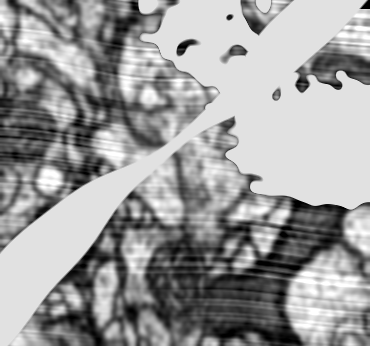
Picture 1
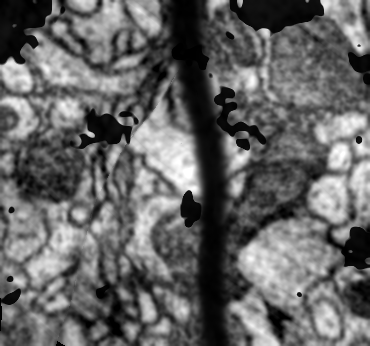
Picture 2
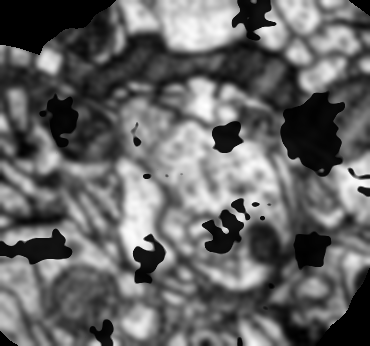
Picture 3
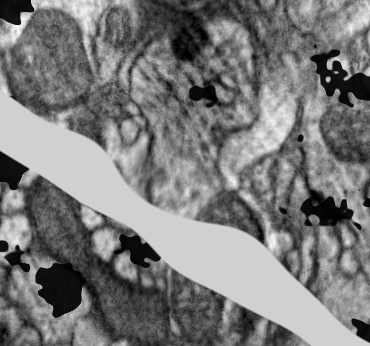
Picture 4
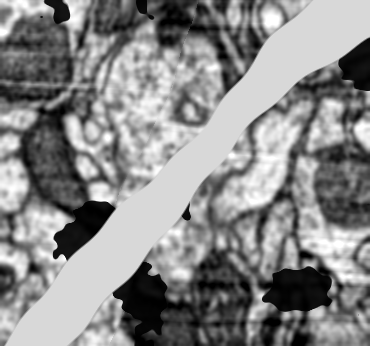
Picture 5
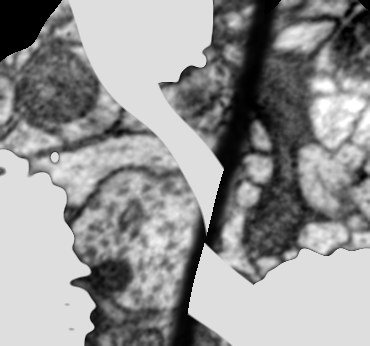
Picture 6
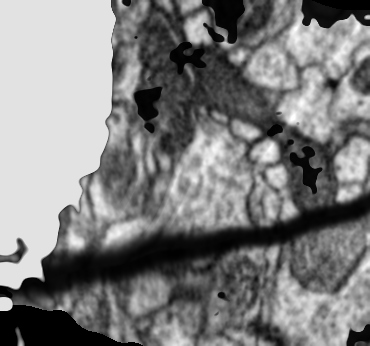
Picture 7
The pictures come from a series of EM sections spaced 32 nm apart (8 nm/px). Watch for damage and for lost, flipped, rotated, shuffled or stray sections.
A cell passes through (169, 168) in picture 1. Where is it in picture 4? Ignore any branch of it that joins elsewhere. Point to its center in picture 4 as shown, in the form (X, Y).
(243, 148)

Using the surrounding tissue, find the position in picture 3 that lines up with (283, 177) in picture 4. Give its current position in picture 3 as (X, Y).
(93, 209)

